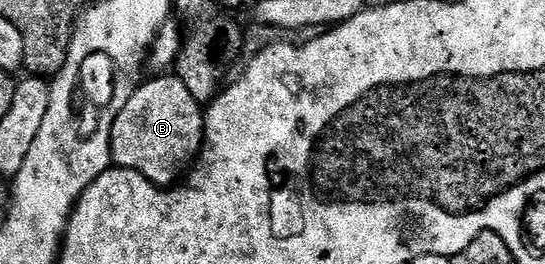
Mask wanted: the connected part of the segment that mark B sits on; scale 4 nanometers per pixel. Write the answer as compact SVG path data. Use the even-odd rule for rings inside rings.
M163 73L159 79L151 79L143 83L123 103L123 108L115 111L115 120L111 130L111 161L116 167L133 169L141 173L141 177L164 189L178 184L185 172L199 158L203 150L203 116L204 108L185 89L185 81L181 81L174 73Z

